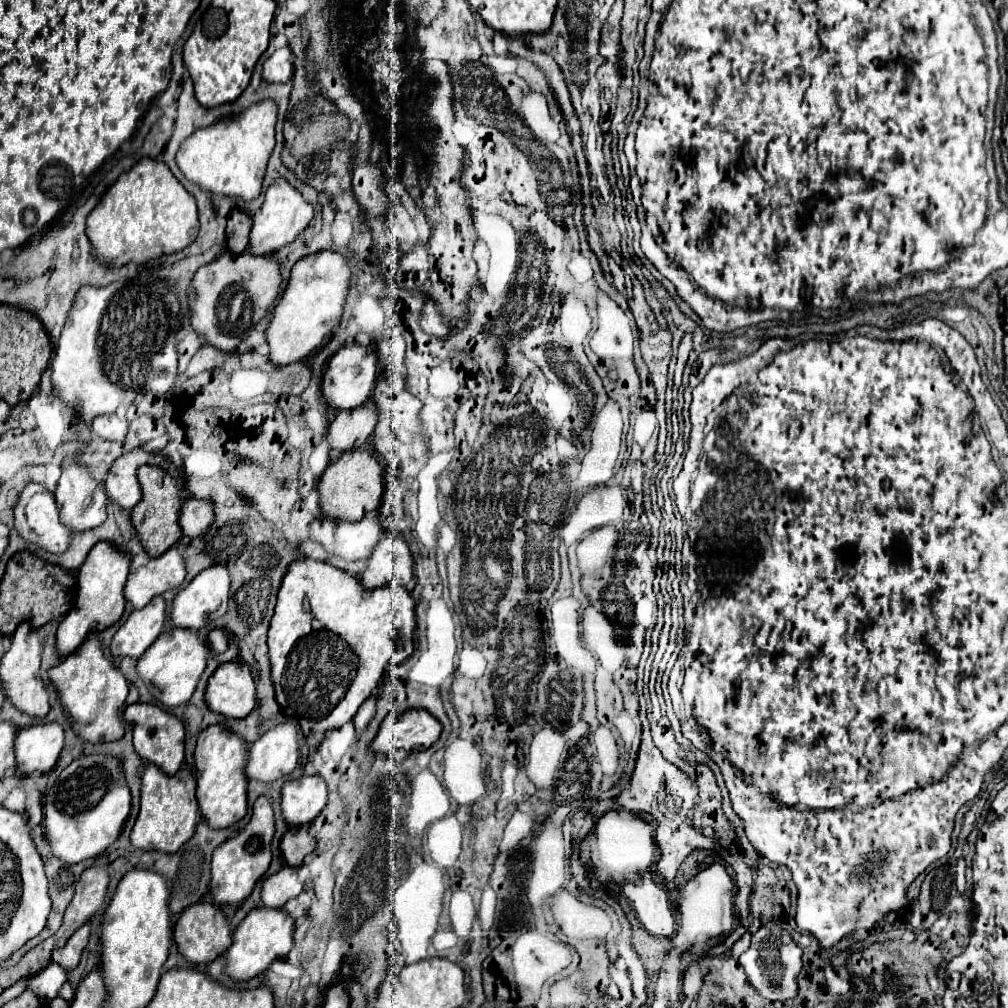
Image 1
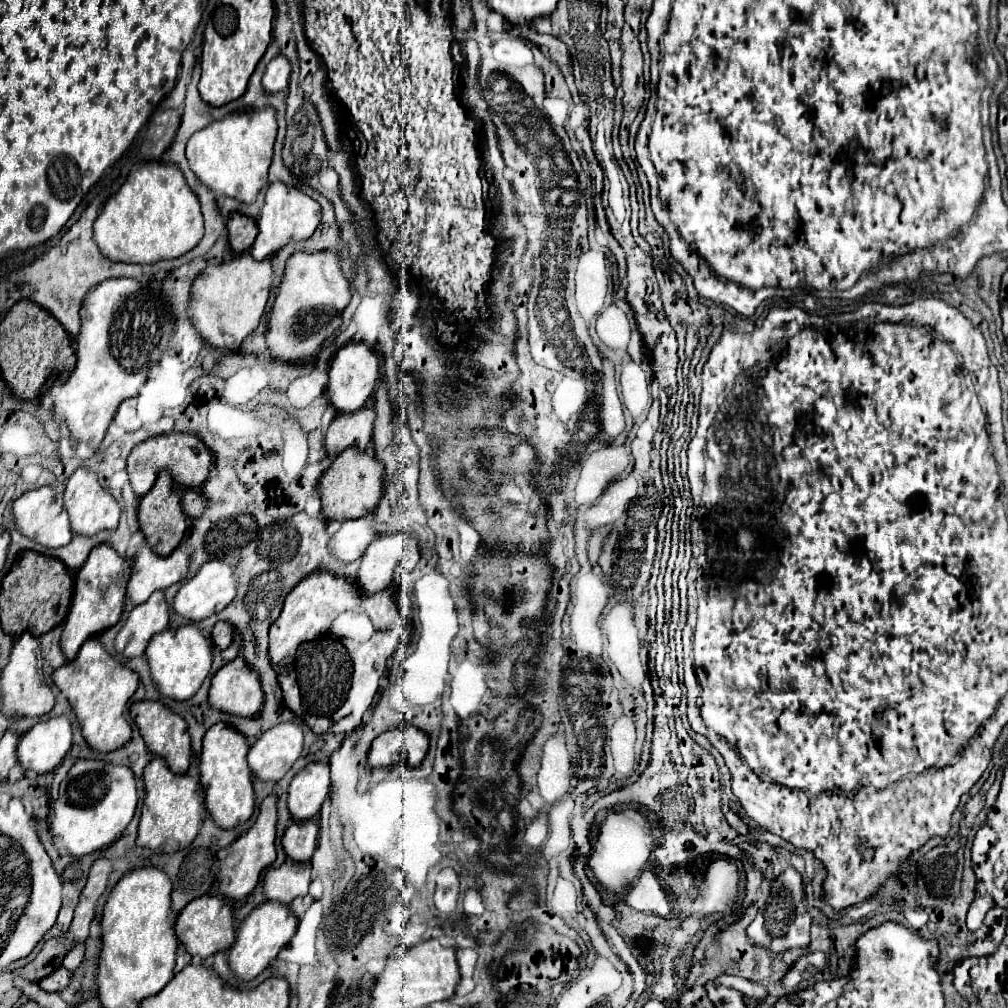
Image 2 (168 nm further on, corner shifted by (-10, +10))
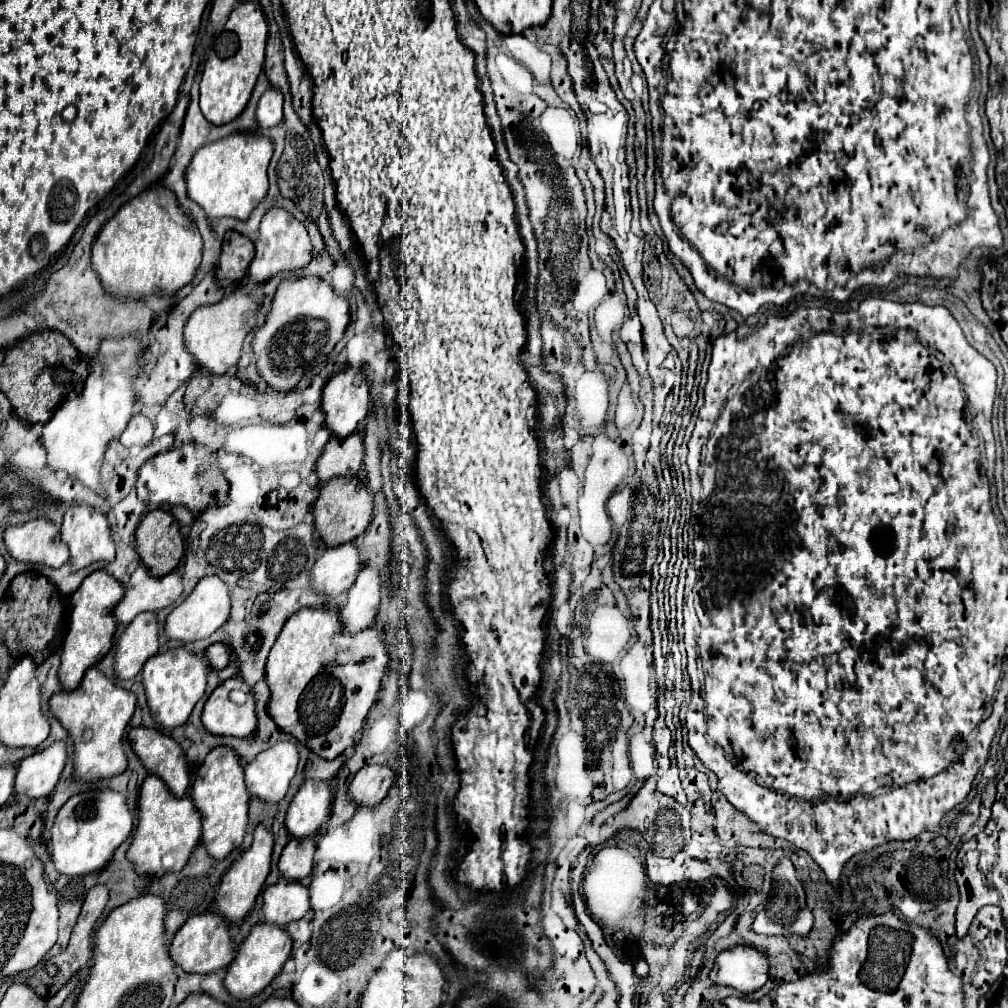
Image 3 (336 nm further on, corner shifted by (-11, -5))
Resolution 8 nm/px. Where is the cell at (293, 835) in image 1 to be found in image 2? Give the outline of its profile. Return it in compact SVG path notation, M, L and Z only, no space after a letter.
M303 820L303 822L293 822L285 830L281 842L291 860L307 862L315 852L317 836L319 836L319 826L313 820Z

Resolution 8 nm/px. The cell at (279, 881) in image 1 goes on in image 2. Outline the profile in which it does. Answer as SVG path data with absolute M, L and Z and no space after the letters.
M285 860L279 868L269 868L263 888L269 900L291 904L297 896L305 896L311 884L311 864Z

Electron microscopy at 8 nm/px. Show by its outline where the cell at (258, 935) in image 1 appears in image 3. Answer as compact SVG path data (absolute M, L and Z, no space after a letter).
M270 923L254 925L250 935L240 945L236 959L228 967L228 973L224 977L224 987L236 999L250 999L250 997L258 995L280 973L280 969L286 963L286 959L290 957L290 953L292 953L292 939L286 933L286 929L270 925Z

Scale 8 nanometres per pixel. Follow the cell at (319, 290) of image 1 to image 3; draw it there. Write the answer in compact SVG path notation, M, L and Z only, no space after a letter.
M318 277L282 281L272 297L264 325L256 329L252 339L258 375L276 391L292 391L308 371L326 361L344 337L348 321L348 301L338 297L326 281Z

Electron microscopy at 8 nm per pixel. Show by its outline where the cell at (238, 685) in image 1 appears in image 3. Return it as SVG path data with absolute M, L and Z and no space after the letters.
M232 677L218 685L208 697L202 711L202 725L212 735L248 737L256 731L256 707L254 699L248 697L244 705L236 705L228 699L232 689L248 689L240 677Z

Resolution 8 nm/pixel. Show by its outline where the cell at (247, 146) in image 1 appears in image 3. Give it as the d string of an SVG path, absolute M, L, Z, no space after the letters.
M234 133L196 151L186 169L188 197L198 203L208 219L232 217L246 221L268 193L266 169L272 157L272 141L262 135Z

